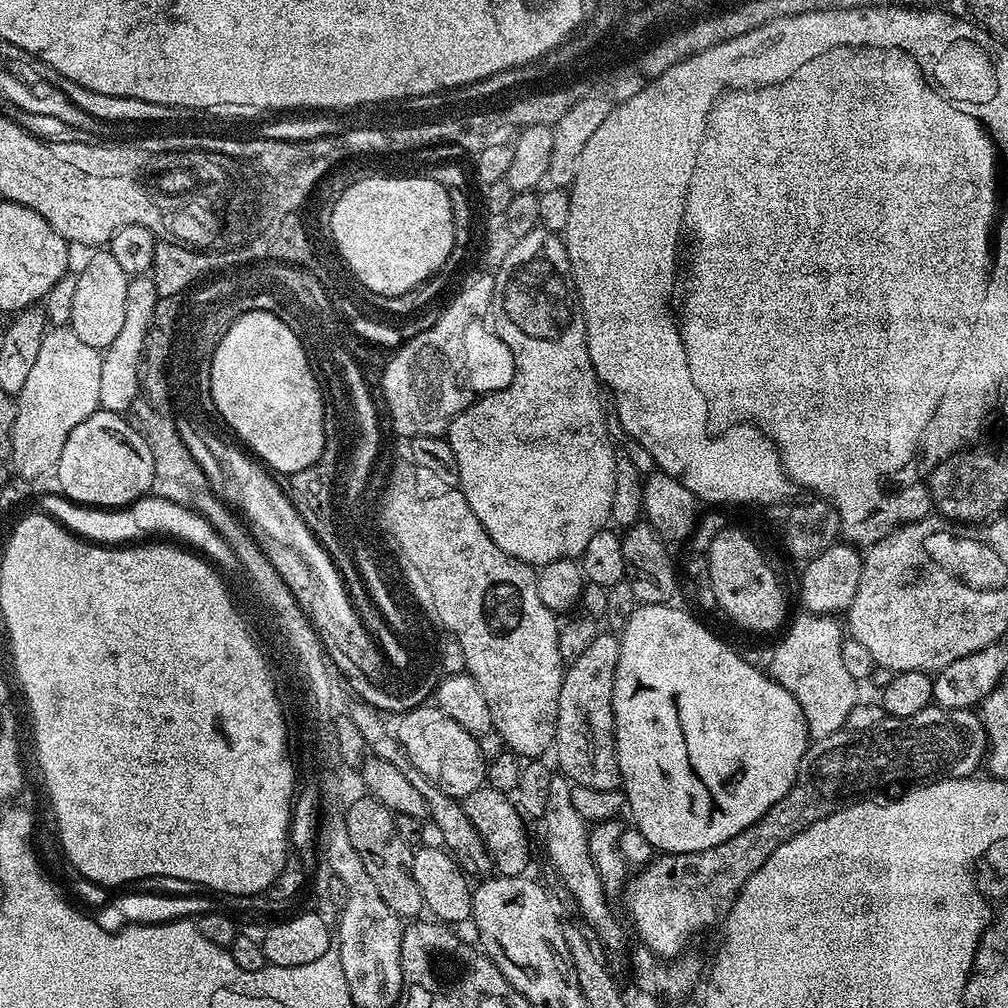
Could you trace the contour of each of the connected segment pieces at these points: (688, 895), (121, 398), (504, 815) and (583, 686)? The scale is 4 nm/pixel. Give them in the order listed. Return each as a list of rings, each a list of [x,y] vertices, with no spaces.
[[[929,706],[918,710],[918,714],[910,714],[909,716],[897,716],[895,718],[885,718],[879,724],[874,725],[870,730],[858,730],[850,732],[841,730],[830,734],[821,740],[813,739],[808,745],[806,754],[802,758],[802,762],[798,766],[798,774],[796,775],[796,783],[793,784],[782,799],[774,802],[774,806],[770,806],[770,810],[766,810],[766,814],[762,814],[762,818],[758,818],[758,822],[754,822],[754,826],[746,826],[746,830],[742,830],[742,834],[734,834],[734,838],[730,838],[726,842],[722,842],[718,846],[710,846],[710,850],[698,850],[697,852],[674,852],[671,854],[661,855],[660,860],[656,860],[653,864],[648,864],[636,877],[627,881],[624,892],[624,904],[628,907],[628,916],[632,919],[632,924],[636,927],[636,932],[640,935],[639,943],[645,948],[649,948],[656,956],[661,958],[675,958],[685,951],[684,948],[699,932],[704,932],[707,928],[712,928],[721,923],[727,917],[728,911],[734,906],[734,902],[738,898],[738,894],[746,886],[746,882],[750,882],[750,878],[762,866],[762,862],[766,862],[766,858],[770,858],[770,854],[774,854],[774,850],[778,850],[778,846],[782,846],[782,842],[790,842],[790,838],[794,838],[798,834],[802,834],[802,830],[806,830],[810,826],[814,826],[814,822],[818,822],[822,818],[826,818],[830,814],[834,814],[838,810],[848,807],[850,804],[859,804],[861,802],[871,801],[879,792],[884,792],[887,788],[896,788],[899,784],[908,784],[904,786],[920,786],[925,782],[935,782],[938,780],[963,780],[971,777],[972,772],[976,767],[985,763],[988,754],[988,732],[984,729],[984,722],[973,709],[963,708],[962,710],[950,710],[949,708],[937,708]]]
[[[151,275],[133,276],[129,279],[126,286],[126,318],[122,321],[122,330],[102,352],[98,402],[105,412],[124,414],[132,403],[137,403],[140,395],[140,359],[144,353],[146,334],[156,319],[157,299]]]
[[[490,787],[474,790],[462,798],[466,817],[480,835],[492,867],[502,876],[523,876],[529,871],[528,863],[532,860],[532,844],[528,841],[528,828],[515,799],[507,792],[499,792]]]
[[[597,634],[586,650],[582,650],[565,667],[562,690],[558,694],[554,753],[560,763],[559,771],[573,785],[590,786],[590,790],[614,790],[621,787],[612,713],[614,674],[619,653],[620,642],[615,635]]]

